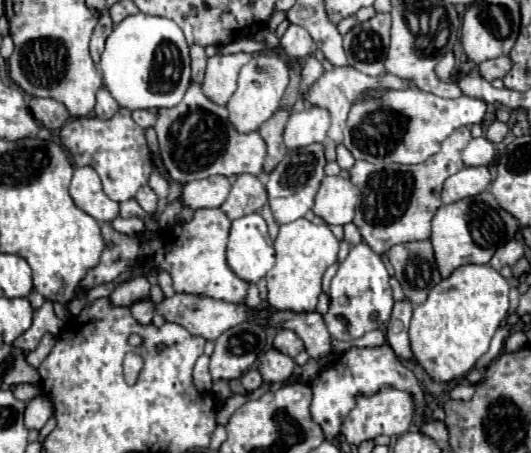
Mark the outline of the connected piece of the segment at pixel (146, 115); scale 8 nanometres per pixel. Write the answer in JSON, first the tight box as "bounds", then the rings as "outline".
{"bounds":[132,110,156,128],"outline":[[[134,110],[132,112],[132,120],[142,126],[142,128],[150,128],[156,124],[156,116],[150,110]]]}

